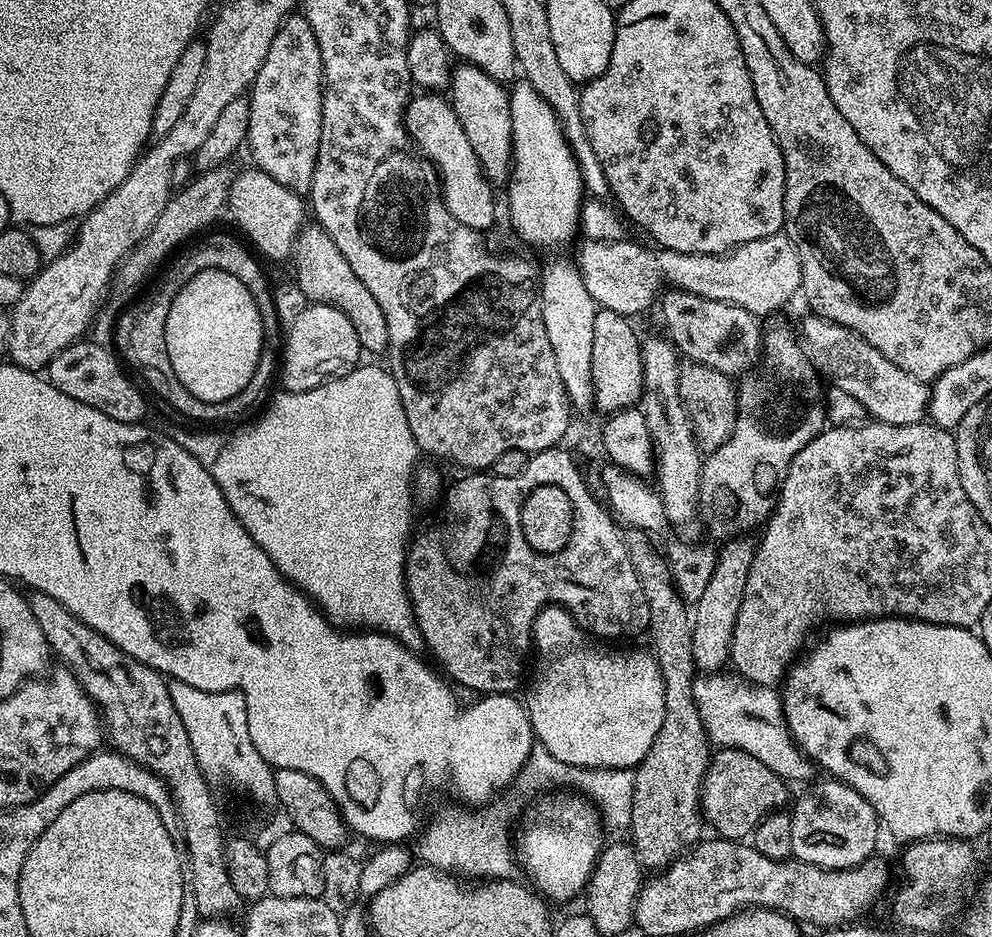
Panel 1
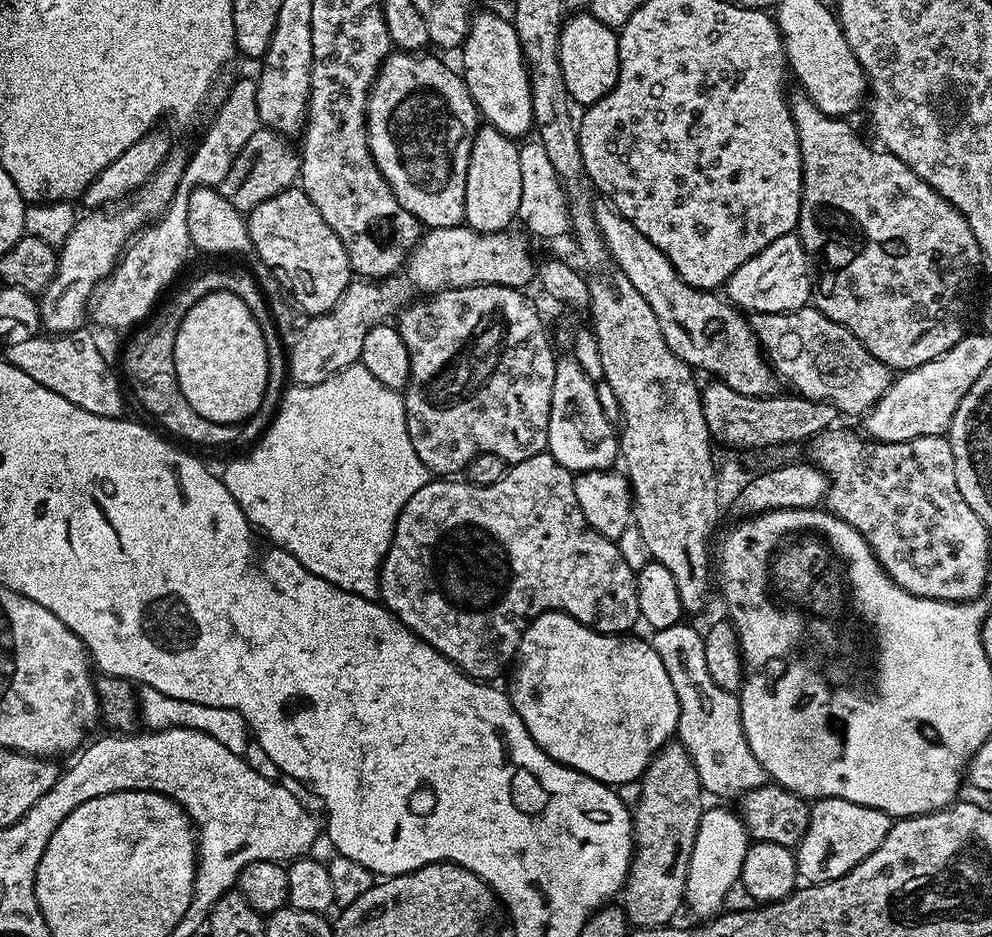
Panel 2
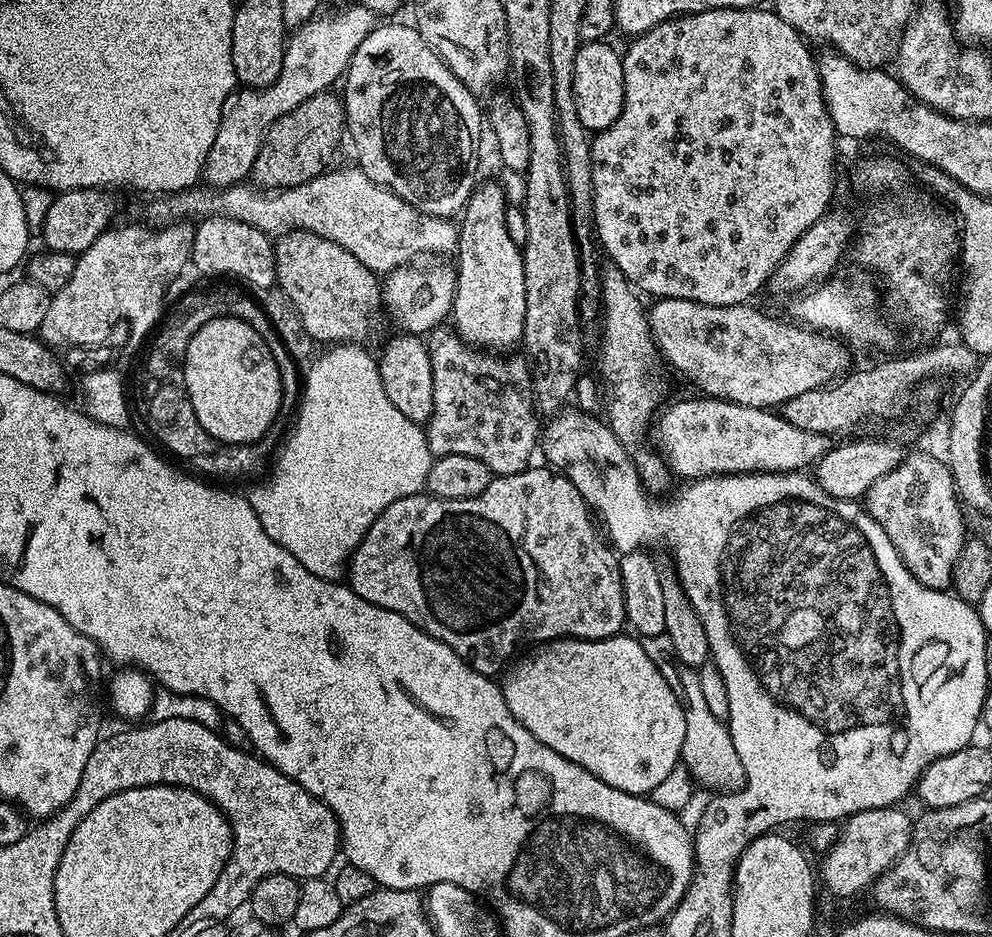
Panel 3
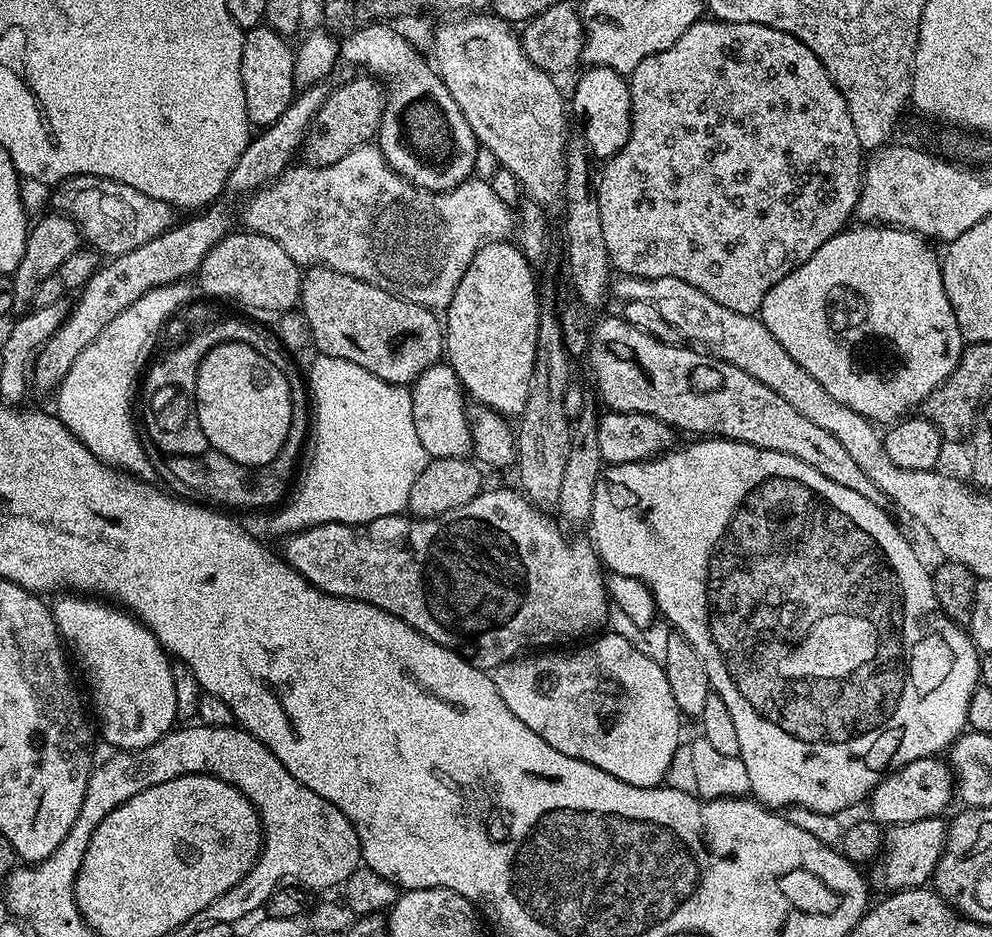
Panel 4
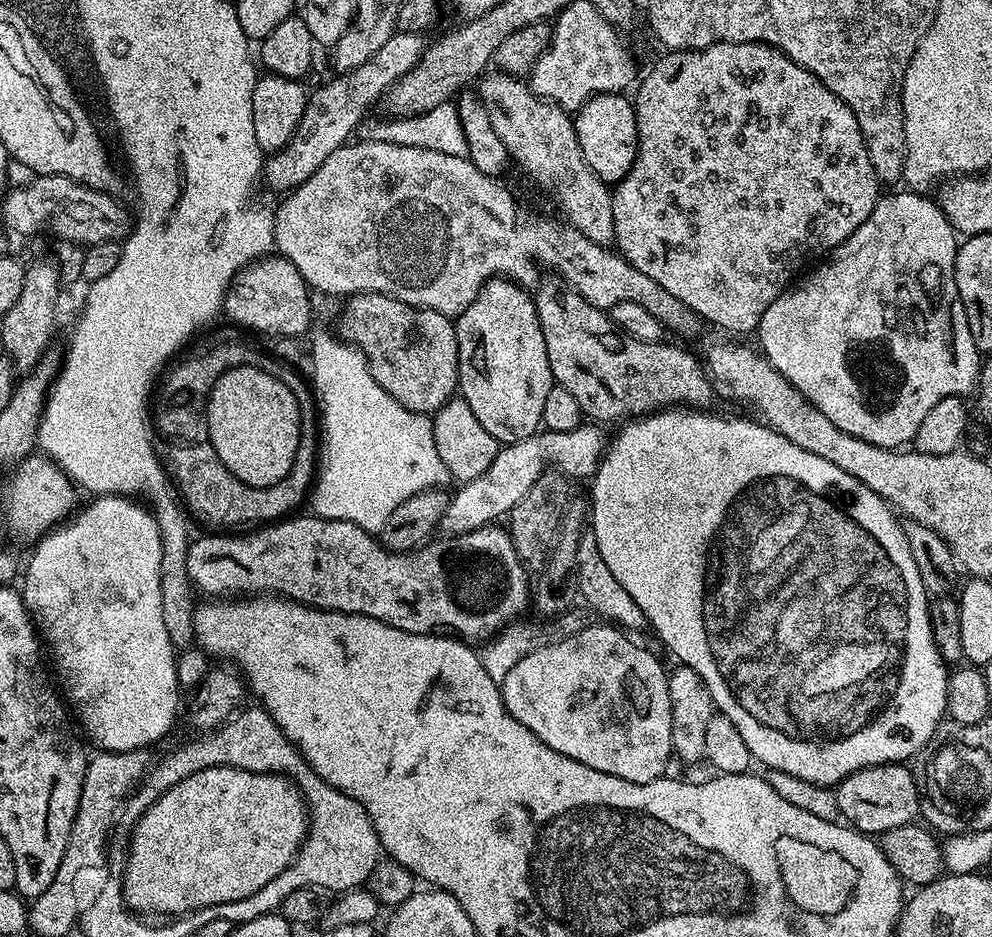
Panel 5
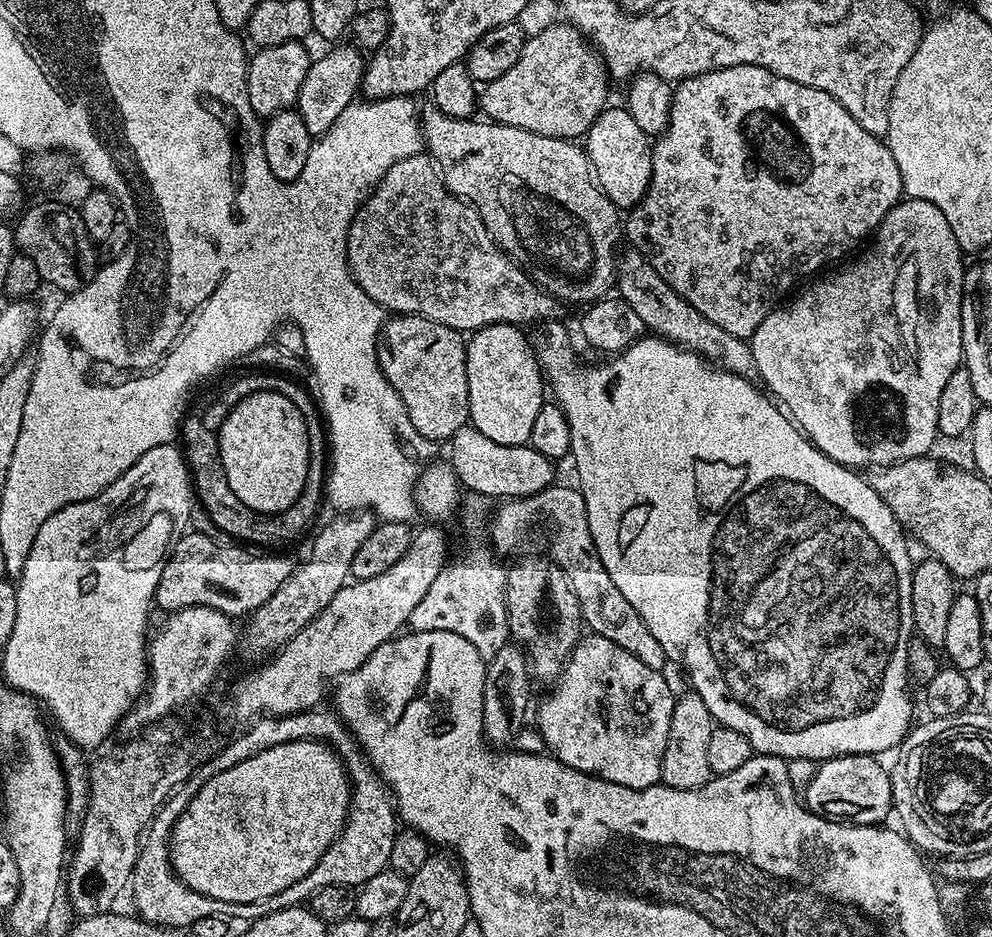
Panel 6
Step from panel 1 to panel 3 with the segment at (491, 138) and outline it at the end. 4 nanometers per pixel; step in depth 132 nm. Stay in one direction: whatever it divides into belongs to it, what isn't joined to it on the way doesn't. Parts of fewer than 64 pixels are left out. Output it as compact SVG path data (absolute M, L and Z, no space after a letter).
M499 182L481 183L473 191L468 203L462 209L464 221L458 224L458 251L455 253L456 297L452 303L451 323L454 331L467 344L481 350L491 350L504 354L521 343L524 338L524 319L526 318L526 278L524 277L524 254L521 245L512 237L508 229L510 205L504 197L503 186Z

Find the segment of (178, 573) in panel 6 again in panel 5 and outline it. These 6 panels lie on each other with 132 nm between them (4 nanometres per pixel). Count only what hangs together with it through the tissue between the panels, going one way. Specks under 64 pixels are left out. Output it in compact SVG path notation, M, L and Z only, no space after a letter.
M315 514L308 516L293 515L291 518L281 519L279 522L269 523L267 526L257 527L249 536L200 536L191 541L188 545L186 554L186 570L188 579L197 593L205 592L208 598L251 598L257 594L275 594L285 597L289 600L296 600L299 604L306 604L310 608L323 608L326 612L349 612L350 614L362 614L375 620L386 622L398 630L406 630L410 634L422 634L430 636L433 634L451 634L465 642L476 642L472 640L482 640L488 642L501 629L507 627L513 621L521 619L523 613L530 608L530 580L528 584L529 569L526 567L520 555L516 553L516 547L512 541L511 535L504 532L500 526L487 526L484 528L475 528L469 532L449 535L448 540L433 539L427 546L419 550L410 552L389 552L375 535L369 534L362 530L354 522L345 520L331 520L322 518Z

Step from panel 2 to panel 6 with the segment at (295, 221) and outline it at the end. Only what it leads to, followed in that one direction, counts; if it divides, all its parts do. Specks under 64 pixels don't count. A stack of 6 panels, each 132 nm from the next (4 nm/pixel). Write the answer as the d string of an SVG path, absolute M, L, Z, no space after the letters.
M392 314L384 321L380 329L380 339L376 342L376 353L382 374L390 386L398 394L402 406L408 412L414 430L420 436L433 442L451 441L453 434L462 430L468 423L468 407L470 394L466 386L466 340L461 333L450 326L442 326L442 322L434 322L430 318Z

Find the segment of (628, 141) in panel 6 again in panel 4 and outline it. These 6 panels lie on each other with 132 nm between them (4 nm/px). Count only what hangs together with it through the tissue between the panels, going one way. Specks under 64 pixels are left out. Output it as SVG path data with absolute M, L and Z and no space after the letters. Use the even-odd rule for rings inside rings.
M588 66L583 69L576 93L570 96L570 112L580 123L579 135L588 146L593 157L607 158L618 154L630 138L632 129L632 99L628 89L629 81L613 68ZM576 115L576 118L575 118Z

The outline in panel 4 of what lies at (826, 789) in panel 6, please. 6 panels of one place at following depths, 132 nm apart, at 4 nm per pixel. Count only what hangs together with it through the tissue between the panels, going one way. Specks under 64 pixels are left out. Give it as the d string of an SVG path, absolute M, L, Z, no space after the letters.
M923 756L889 772L876 785L870 797L870 816L881 826L918 822L922 818L940 816L951 800L954 800L954 773L951 767L936 756Z

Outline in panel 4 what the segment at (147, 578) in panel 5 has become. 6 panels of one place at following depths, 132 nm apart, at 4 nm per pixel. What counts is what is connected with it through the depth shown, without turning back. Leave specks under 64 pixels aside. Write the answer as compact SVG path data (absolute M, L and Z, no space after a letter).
M64 594L57 600L60 601L51 605L56 629L71 655L80 659L80 664L88 675L88 684L92 687L92 704L100 715L98 732L99 735L100 732L104 735L105 742L113 744L111 747L116 750L145 748L171 732L178 720L174 702L173 661L155 634L131 612L115 603L105 602L88 594Z

